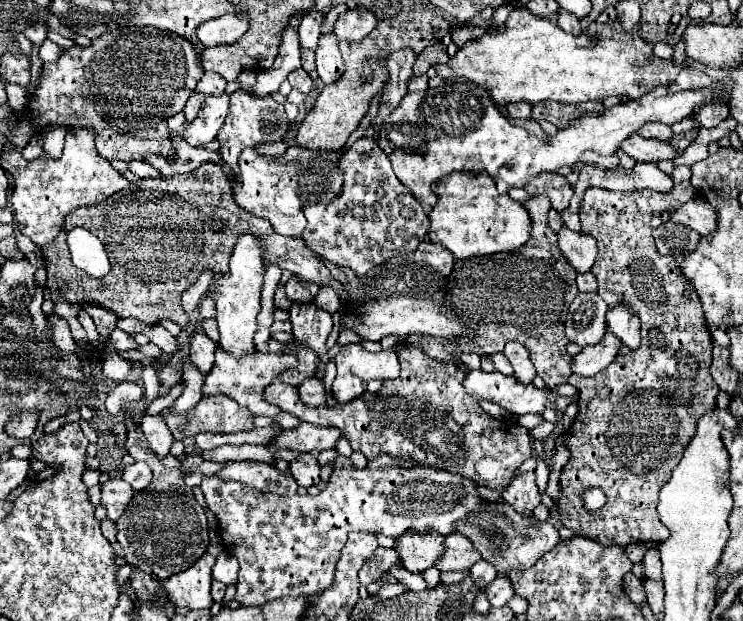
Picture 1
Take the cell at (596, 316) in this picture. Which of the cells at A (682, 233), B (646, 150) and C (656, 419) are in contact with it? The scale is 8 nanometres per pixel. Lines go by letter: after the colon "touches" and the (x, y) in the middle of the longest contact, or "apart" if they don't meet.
A: apart
B: apart
C: touches (603, 299)

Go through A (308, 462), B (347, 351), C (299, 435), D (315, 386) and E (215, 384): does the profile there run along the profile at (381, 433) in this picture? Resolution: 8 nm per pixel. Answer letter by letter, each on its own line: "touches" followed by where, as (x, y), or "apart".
A: apart
B: touches (399, 369)
C: touches (324, 426)
D: touches (305, 403)
E: touches (266, 400)

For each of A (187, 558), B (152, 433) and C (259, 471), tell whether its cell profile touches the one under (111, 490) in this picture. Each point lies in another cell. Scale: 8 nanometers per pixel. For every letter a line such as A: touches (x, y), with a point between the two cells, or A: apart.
A: touches (125, 507)
B: apart
C: apart

